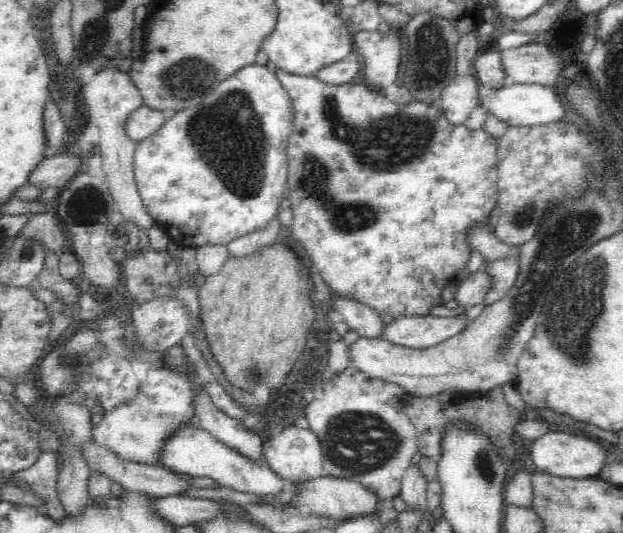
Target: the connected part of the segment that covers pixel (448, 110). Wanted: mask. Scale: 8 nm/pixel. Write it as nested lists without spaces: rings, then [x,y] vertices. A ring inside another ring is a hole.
[[[470,74],[457,76],[442,91],[438,106],[451,126],[465,125],[469,114],[479,106],[476,79]]]

